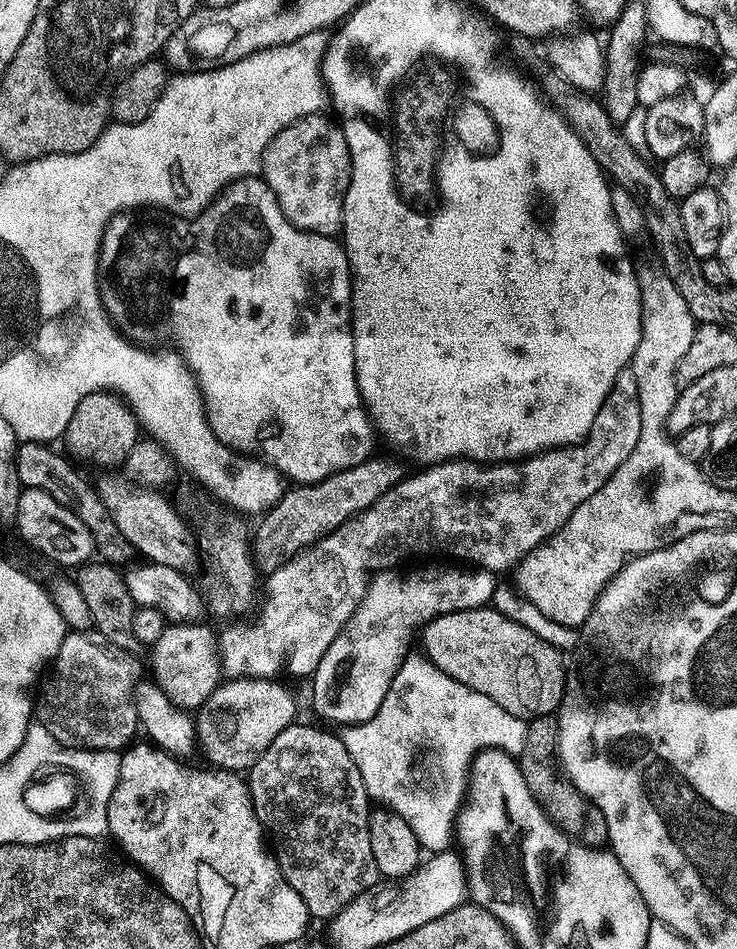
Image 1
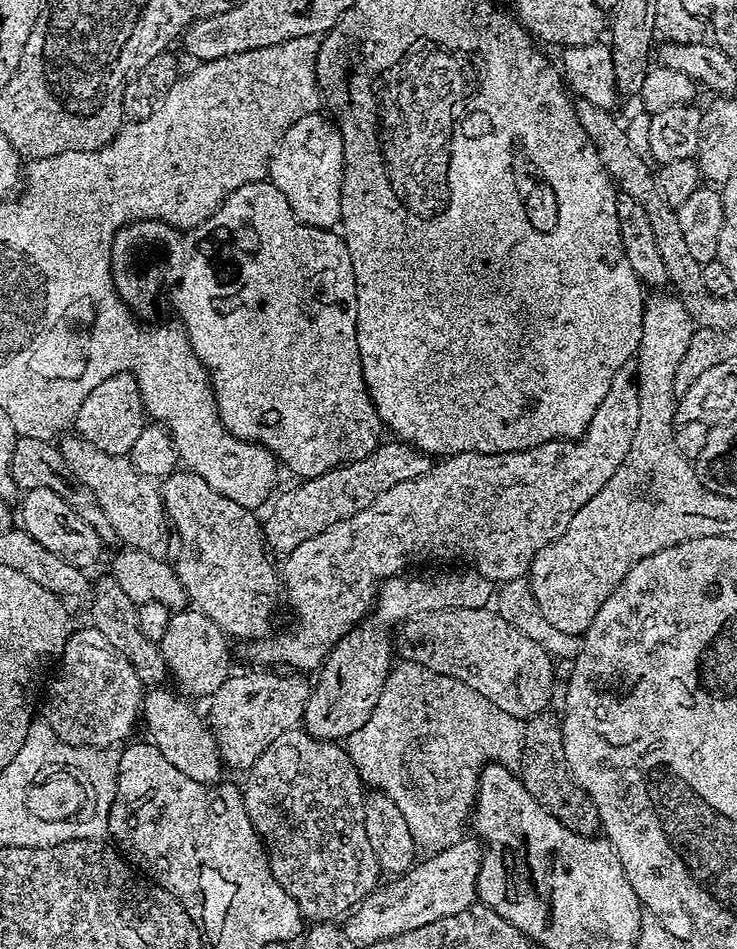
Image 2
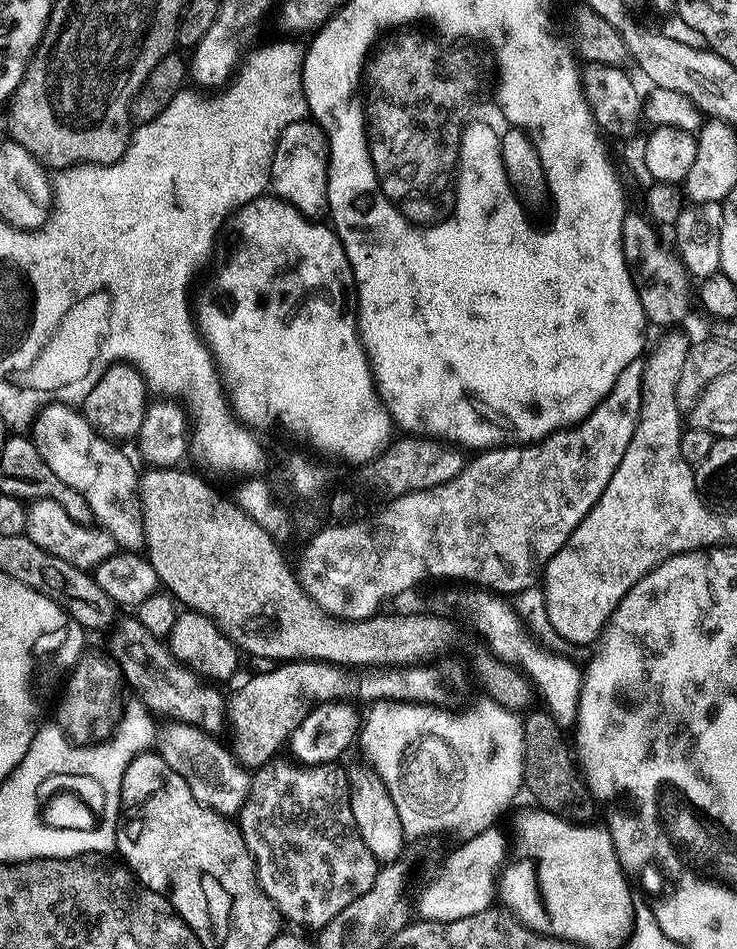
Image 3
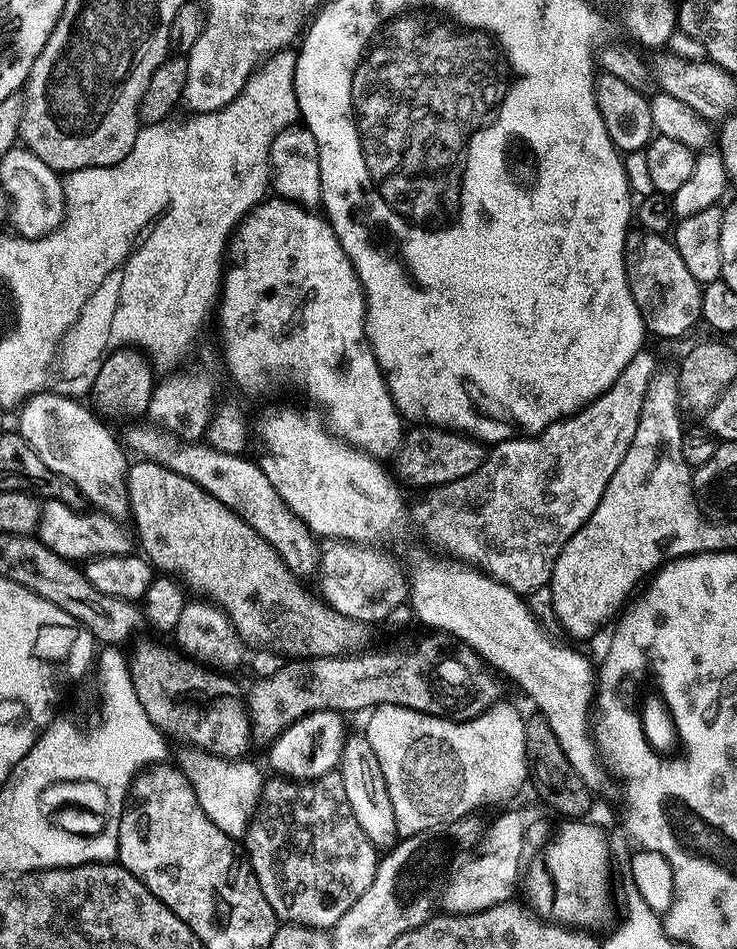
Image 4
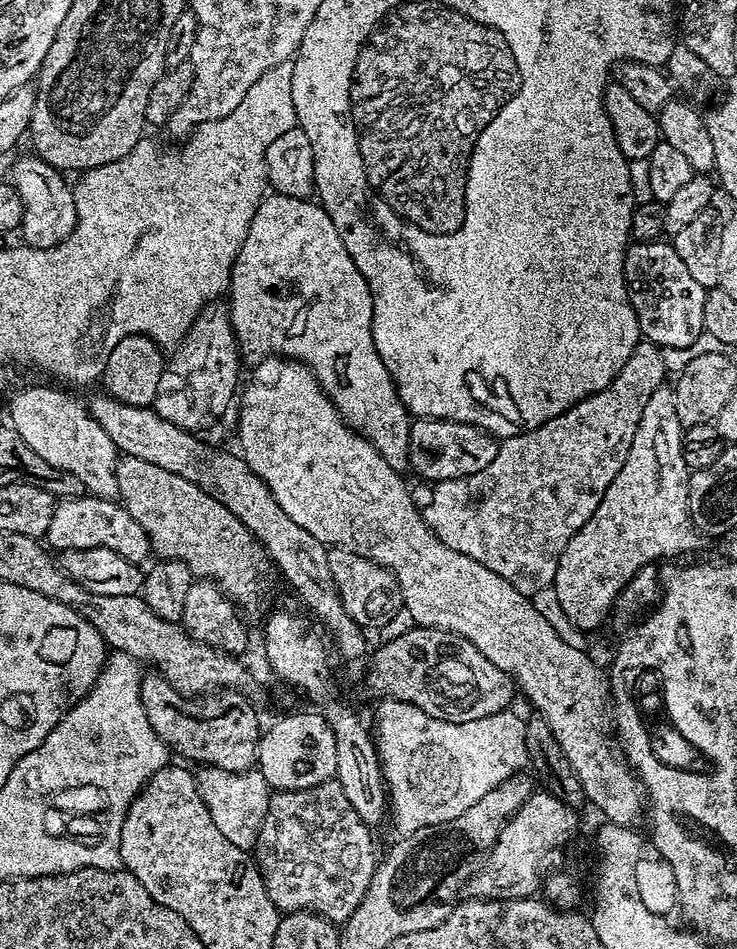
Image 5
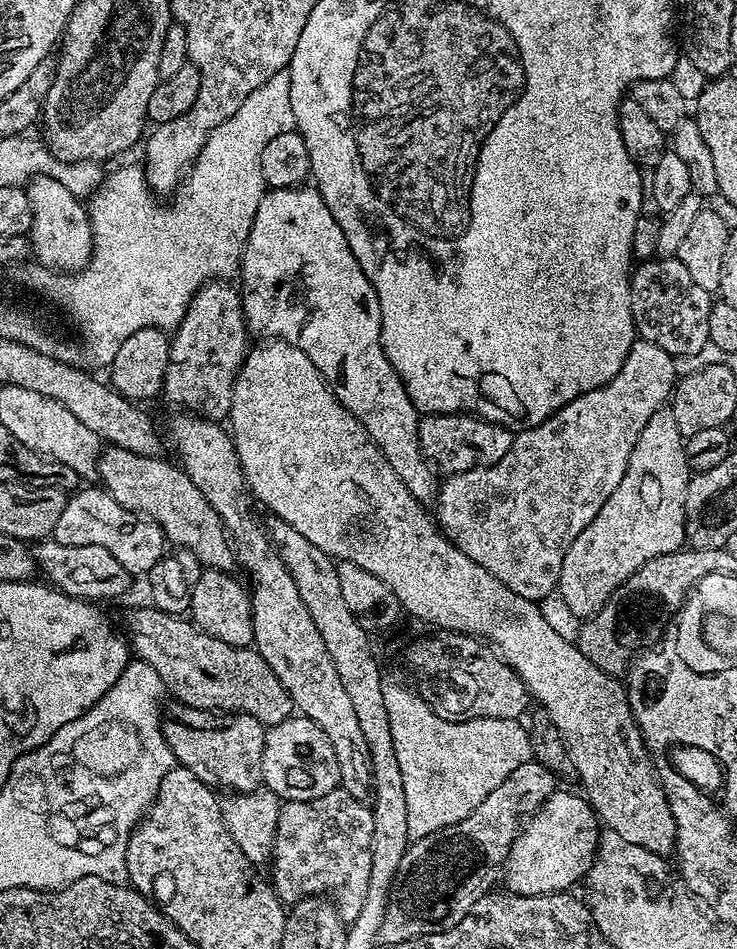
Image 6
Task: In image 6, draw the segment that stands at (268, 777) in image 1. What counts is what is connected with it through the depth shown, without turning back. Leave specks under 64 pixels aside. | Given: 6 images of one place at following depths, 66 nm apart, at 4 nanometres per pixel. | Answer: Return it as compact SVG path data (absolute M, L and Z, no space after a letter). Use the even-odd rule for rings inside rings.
M343 786L313 800L290 800L281 807L272 843L270 883L285 905L291 906L307 896L327 898L336 907L345 925L352 924L366 902L366 886L370 886L370 834L374 830L372 809L354 798Z

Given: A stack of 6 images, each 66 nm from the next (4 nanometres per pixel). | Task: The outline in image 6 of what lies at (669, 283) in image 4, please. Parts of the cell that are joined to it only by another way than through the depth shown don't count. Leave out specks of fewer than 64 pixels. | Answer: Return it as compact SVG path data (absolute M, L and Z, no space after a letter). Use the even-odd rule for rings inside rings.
M673 257L641 261L629 277L631 316L639 339L666 350L674 358L694 356L709 345L708 319L714 300Z

